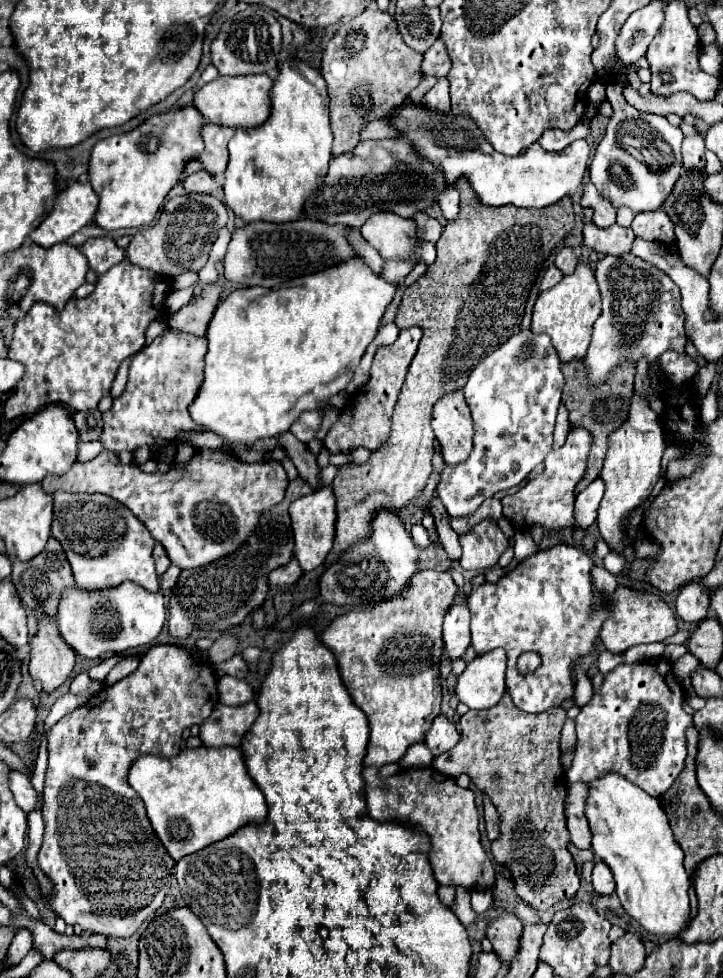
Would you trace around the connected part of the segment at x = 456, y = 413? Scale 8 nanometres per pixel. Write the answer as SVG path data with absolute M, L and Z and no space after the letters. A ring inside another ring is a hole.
M462 392L442 396L432 412L432 428L442 446L442 456L448 466L456 466L472 452L474 424Z

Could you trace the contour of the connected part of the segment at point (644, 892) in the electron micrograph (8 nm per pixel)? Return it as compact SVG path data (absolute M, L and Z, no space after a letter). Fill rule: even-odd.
M608 772L588 784L586 818L592 828L594 854L610 866L624 910L644 930L676 938L690 922L690 876L684 870L684 854L674 840L660 802L624 776Z

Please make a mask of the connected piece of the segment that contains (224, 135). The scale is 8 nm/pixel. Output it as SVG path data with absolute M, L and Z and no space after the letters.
M204 124L202 128L202 140L204 140L204 152L196 156L196 160L202 162L204 170L212 176L218 176L228 166L228 140L232 138L234 130L216 126L216 124Z

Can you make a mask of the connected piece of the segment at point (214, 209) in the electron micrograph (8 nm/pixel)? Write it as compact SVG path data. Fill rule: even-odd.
M184 194L166 202L158 222L138 232L126 248L128 260L140 268L148 268L160 276L178 276L182 272L200 272L208 260L210 248L218 230L228 222L228 210L216 196L210 194Z

